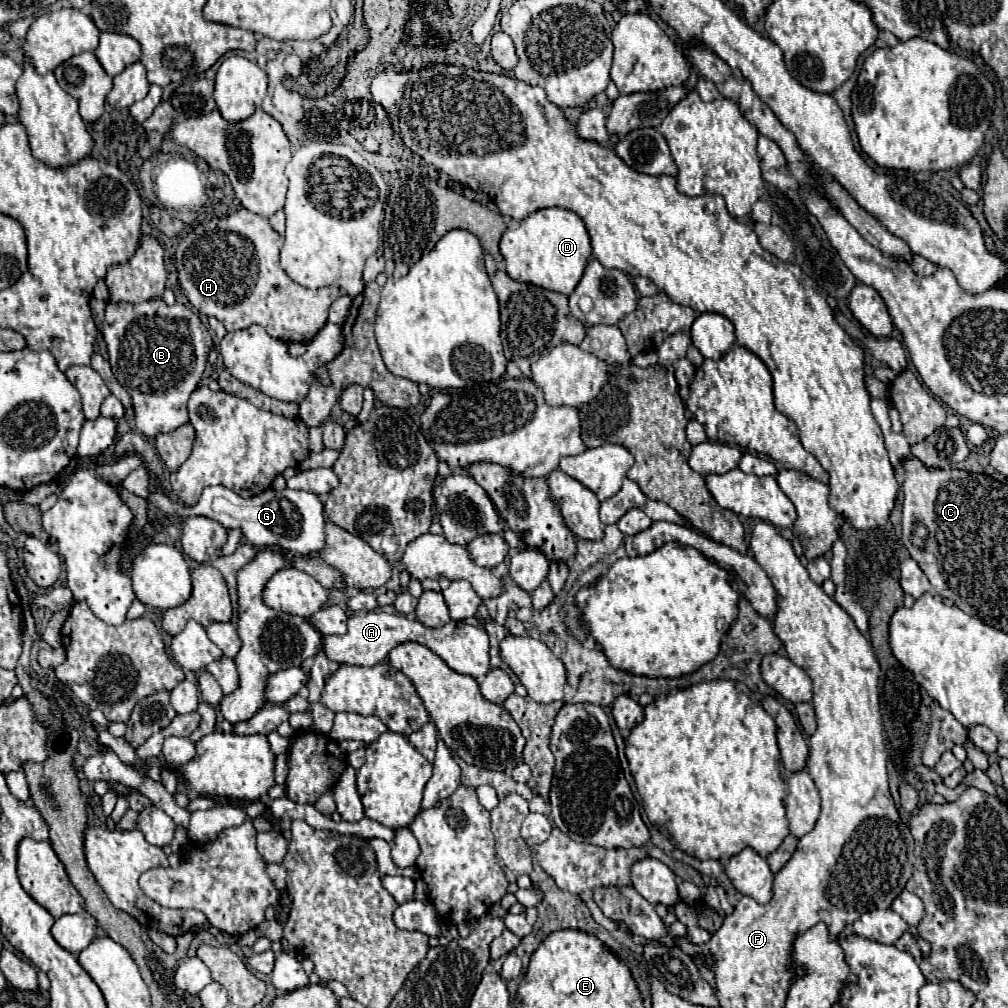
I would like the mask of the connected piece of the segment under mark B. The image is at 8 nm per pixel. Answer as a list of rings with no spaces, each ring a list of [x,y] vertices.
[[[162,298],[138,304],[108,304],[102,334],[114,376],[134,402],[136,428],[154,438],[186,424],[186,402],[196,390],[212,350],[212,336],[198,314],[178,302],[168,306]]]

